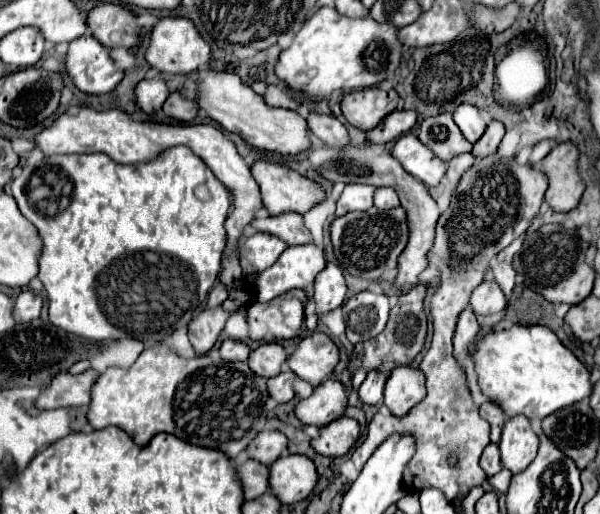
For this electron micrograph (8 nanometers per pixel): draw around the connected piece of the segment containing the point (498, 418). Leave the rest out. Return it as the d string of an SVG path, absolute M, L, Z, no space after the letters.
M485 402L481 408L479 408L479 414L483 420L489 422L491 426L491 442L499 442L499 436L501 436L501 430L505 426L505 414L493 404L493 402Z

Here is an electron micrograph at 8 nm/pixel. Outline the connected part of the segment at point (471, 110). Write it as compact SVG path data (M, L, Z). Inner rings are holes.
M461 104L461 106L453 112L453 120L455 120L455 124L459 126L461 134L463 134L471 144L475 144L475 142L483 136L485 128L487 128L487 124L485 124L485 120L481 118L479 110L477 110L475 106L471 106L471 104Z

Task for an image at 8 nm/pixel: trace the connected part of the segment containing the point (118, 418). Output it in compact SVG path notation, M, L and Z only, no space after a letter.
M155 344L151 348L145 348L129 368L111 366L97 378L91 390L87 422L93 426L93 430L117 426L125 430L133 442L137 442L137 446L145 446L155 434L167 432L181 438L183 442L219 450L227 458L235 460L237 454L243 452L265 426L267 400L267 378L253 374L247 362L225 362L213 354L187 360L171 352L165 344Z

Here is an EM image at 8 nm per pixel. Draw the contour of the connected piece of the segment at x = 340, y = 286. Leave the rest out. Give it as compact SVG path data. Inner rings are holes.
M327 264L323 272L319 272L319 276L315 278L315 314L317 318L321 318L323 314L339 308L345 300L345 278L341 274L341 268L335 264Z

